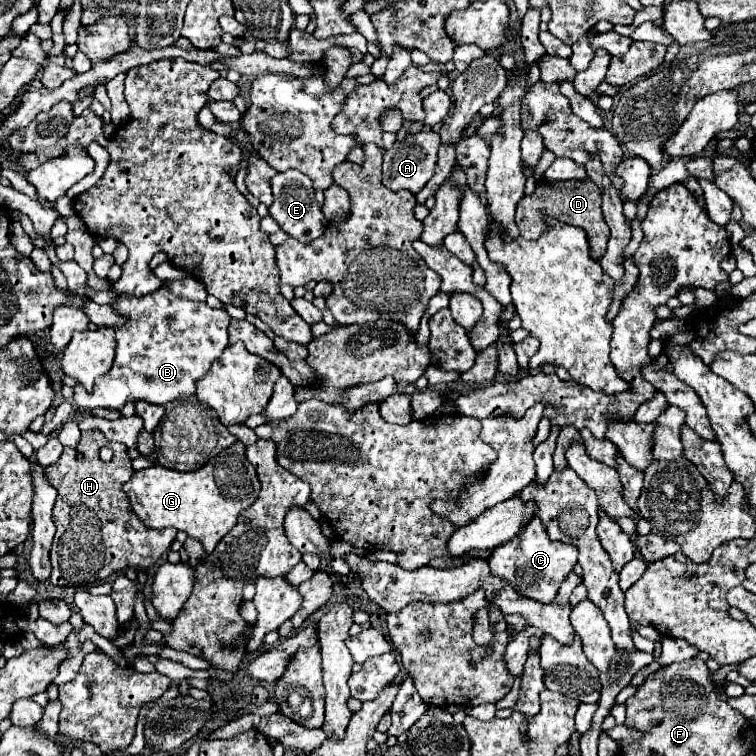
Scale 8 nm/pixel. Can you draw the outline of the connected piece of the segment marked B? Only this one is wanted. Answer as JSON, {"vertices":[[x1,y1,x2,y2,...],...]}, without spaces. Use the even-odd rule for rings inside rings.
{"vertices":[[167,289,143,297,121,295,113,307,129,317,129,323,117,327,117,355,107,375,95,381,93,393,87,393,81,385,75,387,73,401,83,411,95,407,123,409,127,401,151,401,155,405,167,405,179,397,189,397,197,389,197,381,207,375,211,363,229,345,227,327,229,313,225,309,211,309,201,301,189,301,173,295]]}

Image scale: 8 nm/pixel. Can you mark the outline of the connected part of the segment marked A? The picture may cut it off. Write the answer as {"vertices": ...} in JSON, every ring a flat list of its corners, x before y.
{"vertices":[[417,133,413,139,417,141,413,141,409,147,393,145,385,151,383,183,393,191,409,189,411,193,419,193,435,173,439,135]]}

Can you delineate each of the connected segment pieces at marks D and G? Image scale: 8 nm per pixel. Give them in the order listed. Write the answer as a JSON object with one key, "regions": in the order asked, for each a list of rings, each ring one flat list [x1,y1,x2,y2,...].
{"regions":[[[541,181,535,187,535,193,531,197,523,197,517,205,515,223,521,231,521,237,525,239,539,239,547,231,545,219,557,219,565,225,577,225,585,229,589,245,591,245,591,257,601,259,607,251,609,241,609,227,601,213,601,193,595,183,587,181]],[[235,441,231,447,211,457,201,469,181,473,153,465,135,471,135,475,123,485,123,491,131,499,133,511,145,525,155,529,175,527,185,531,189,537,199,539,207,553,211,553,221,537,237,525,241,511,257,501,259,489,261,483,257,471,247,461,245,445,241,441]]]}

